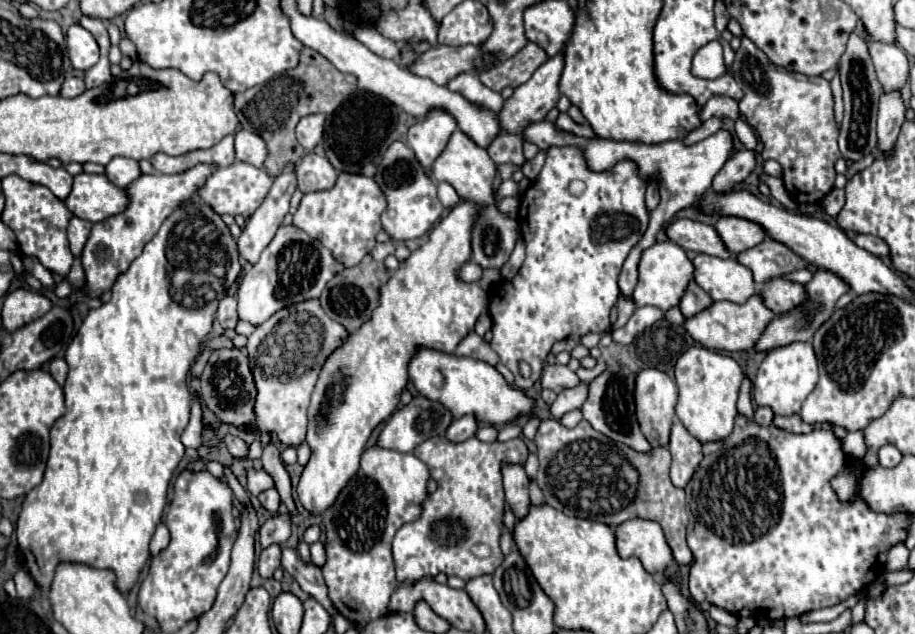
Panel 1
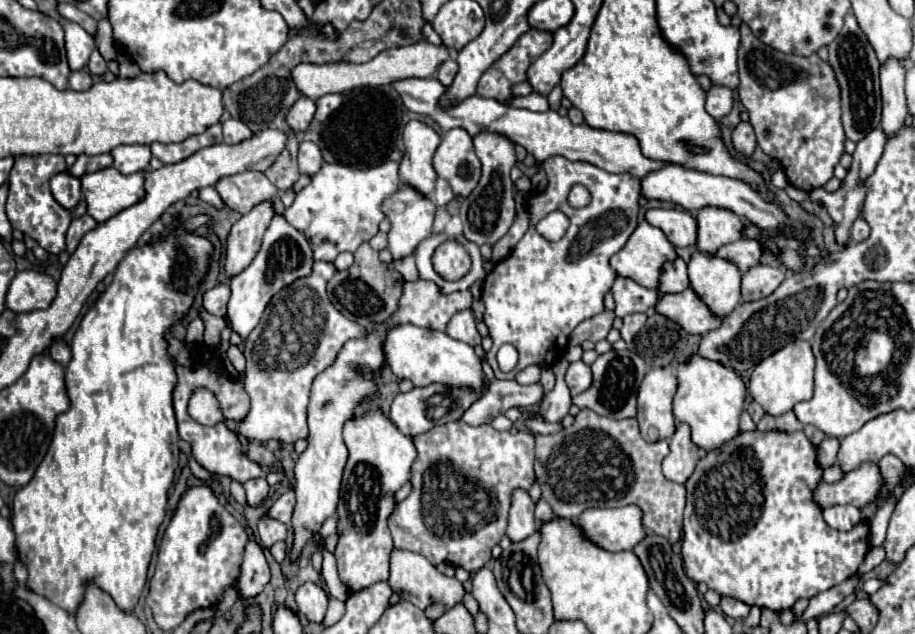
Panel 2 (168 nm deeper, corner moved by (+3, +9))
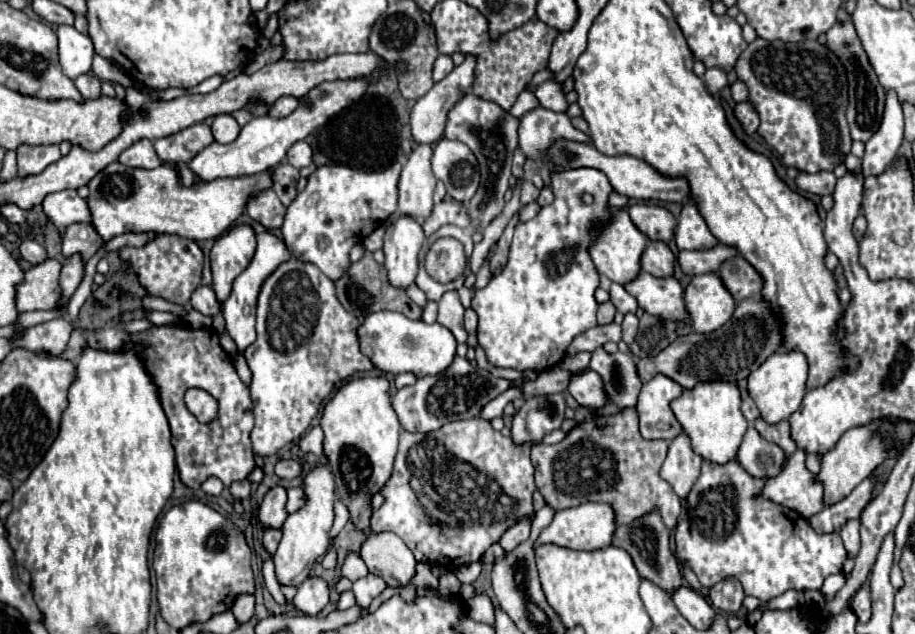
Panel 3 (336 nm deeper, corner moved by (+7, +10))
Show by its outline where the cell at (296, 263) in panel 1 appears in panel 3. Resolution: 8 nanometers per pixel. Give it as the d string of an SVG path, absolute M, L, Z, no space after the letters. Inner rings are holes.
M263 231L257 235L257 251L253 261L249 263L249 267L235 279L233 283L233 291L227 297L227 301L223 303L223 317L225 317L225 329L227 333L233 337L233 341L237 343L237 349L243 353L245 347L249 347L255 341L255 307L257 307L257 297L261 291L261 285L265 283L265 279L285 261L289 261L293 255L287 247L287 243L283 239L277 239L271 231Z

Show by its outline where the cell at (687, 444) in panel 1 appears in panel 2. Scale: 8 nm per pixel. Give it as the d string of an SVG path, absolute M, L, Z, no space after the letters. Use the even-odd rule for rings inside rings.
M677 424L675 434L669 440L671 452L663 460L663 476L671 482L685 484L693 474L697 460L701 460L703 452L691 442L691 430L687 424Z

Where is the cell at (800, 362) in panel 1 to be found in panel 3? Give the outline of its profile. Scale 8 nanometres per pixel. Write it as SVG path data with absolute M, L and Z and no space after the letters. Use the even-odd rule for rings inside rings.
M777 351L771 357L767 357L767 361L749 375L749 395L759 407L761 417L767 423L777 423L789 419L789 415L797 411L807 391L805 383L807 383L805 355L801 351Z

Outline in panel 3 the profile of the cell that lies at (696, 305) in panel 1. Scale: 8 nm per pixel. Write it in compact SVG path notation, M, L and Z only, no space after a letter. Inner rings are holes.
M651 241L641 255L641 269L653 277L673 277L675 255L665 243Z

